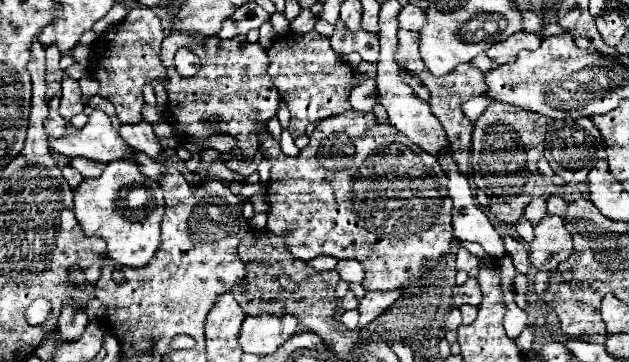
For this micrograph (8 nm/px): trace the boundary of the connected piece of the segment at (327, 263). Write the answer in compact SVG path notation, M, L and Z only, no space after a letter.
M318 256L308 262L308 266L312 266L314 270L332 270L336 264L338 264L338 260L332 256Z

